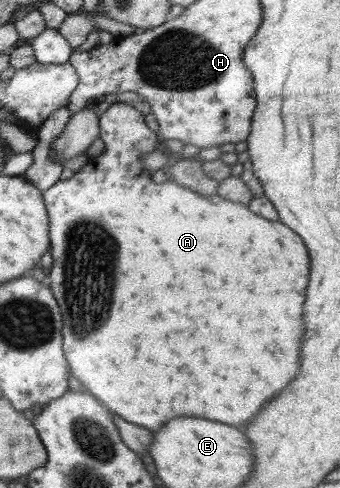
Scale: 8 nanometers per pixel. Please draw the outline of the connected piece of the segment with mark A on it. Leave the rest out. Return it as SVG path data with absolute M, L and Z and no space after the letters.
M116 102L99 117L100 135L104 142L104 153L88 158L82 169L74 172L66 181L58 180L43 192L49 220L50 241L54 263L50 269L50 290L62 309L64 355L71 374L82 382L89 393L96 397L108 410L112 409L125 421L140 425L154 434L160 425L172 417L190 415L220 421L234 427L244 427L258 409L268 403L278 391L282 391L298 373L298 347L302 339L302 303L308 285L308 251L302 239L292 233L280 220L268 220L246 205L228 201L217 193L202 196L178 185L172 179L163 183L152 182L151 172L144 167L144 157L154 151L162 139L146 125L144 115L132 105Z

